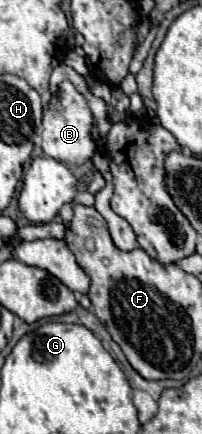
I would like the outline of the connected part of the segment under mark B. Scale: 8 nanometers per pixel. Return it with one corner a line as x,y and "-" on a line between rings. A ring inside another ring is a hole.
61,83
59,91
53,97
53,103
47,105
43,115
43,151
45,155
59,159
69,165
81,165
87,159
93,157
97,145
91,141
91,127
93,127
93,115
83,99
83,95
71,85

